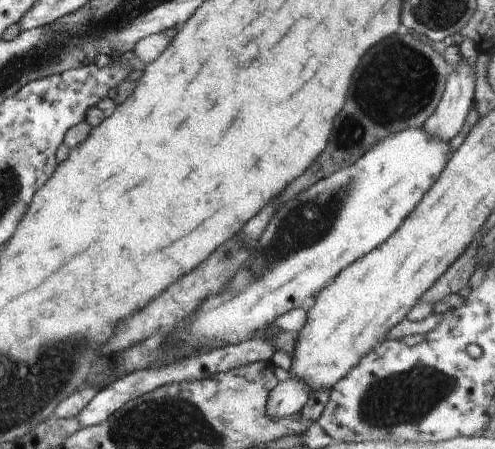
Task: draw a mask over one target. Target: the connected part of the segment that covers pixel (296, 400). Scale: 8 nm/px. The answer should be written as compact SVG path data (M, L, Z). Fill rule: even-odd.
M290 376L285 382L276 381L276 384L269 392L266 404L266 414L274 420L292 417L296 412L300 412L312 395L308 384L296 380L294 376Z

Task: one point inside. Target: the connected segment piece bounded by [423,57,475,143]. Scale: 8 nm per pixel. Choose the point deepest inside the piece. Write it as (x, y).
(457, 100)

